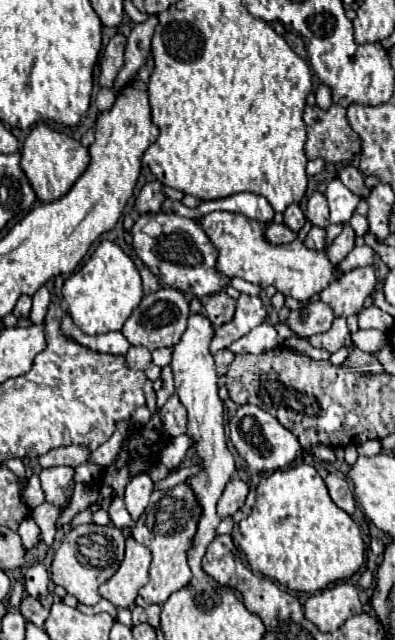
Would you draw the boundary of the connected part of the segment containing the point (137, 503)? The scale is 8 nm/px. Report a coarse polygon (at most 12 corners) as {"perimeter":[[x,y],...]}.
{"perimeter":[[148,474],[130,480],[124,494],[124,506],[136,522],[154,484]]}

